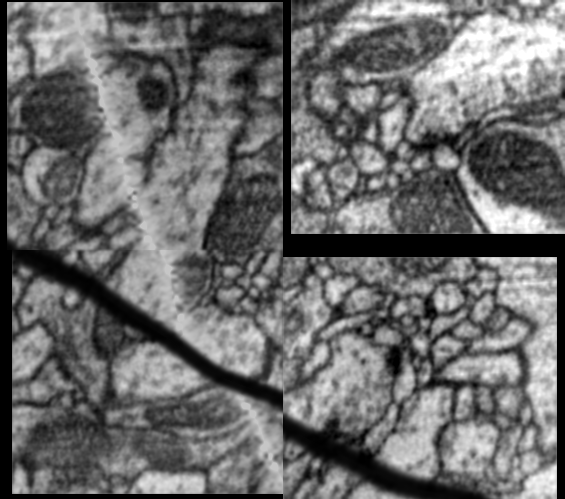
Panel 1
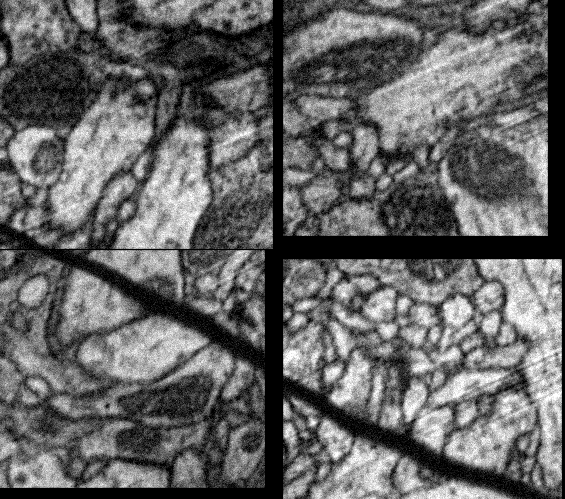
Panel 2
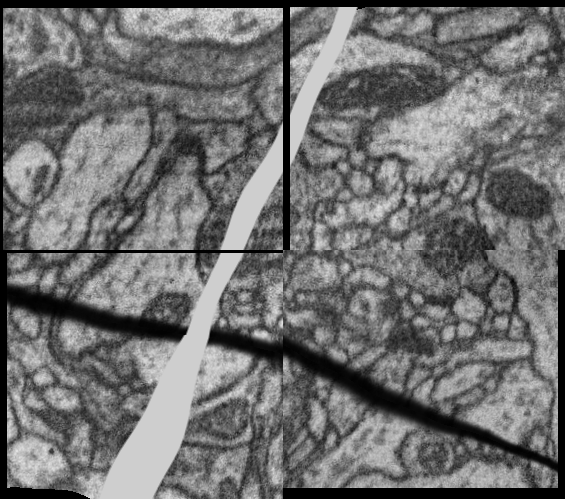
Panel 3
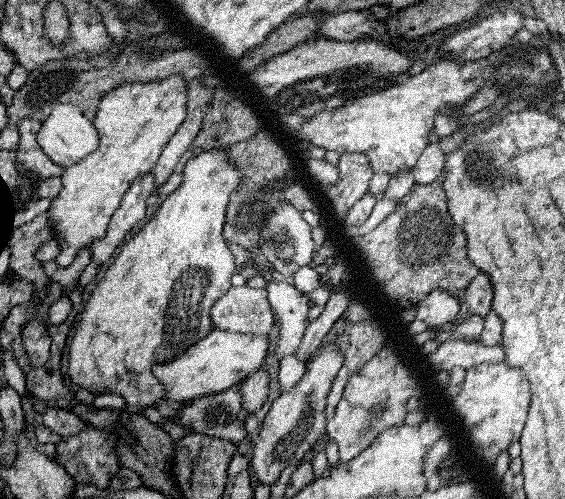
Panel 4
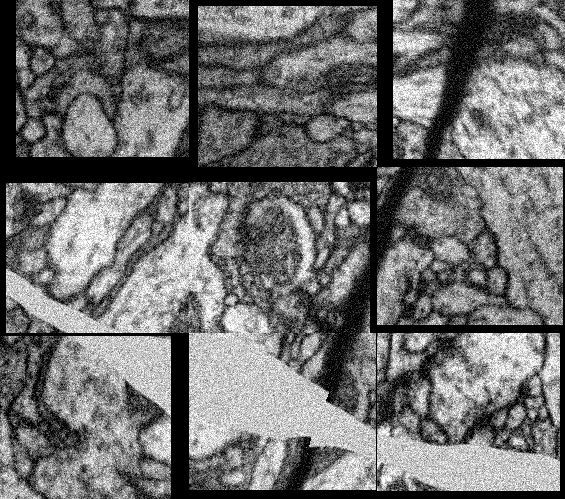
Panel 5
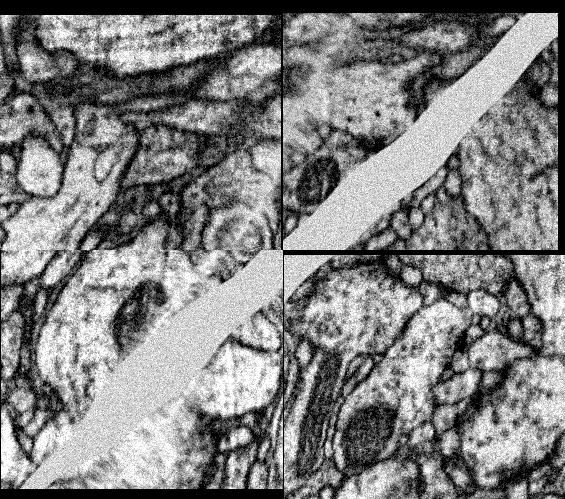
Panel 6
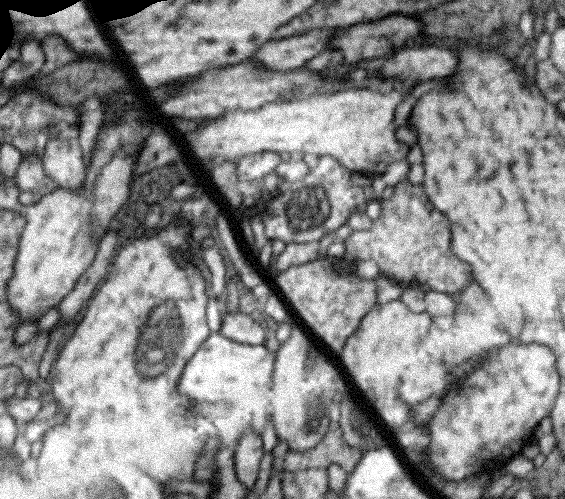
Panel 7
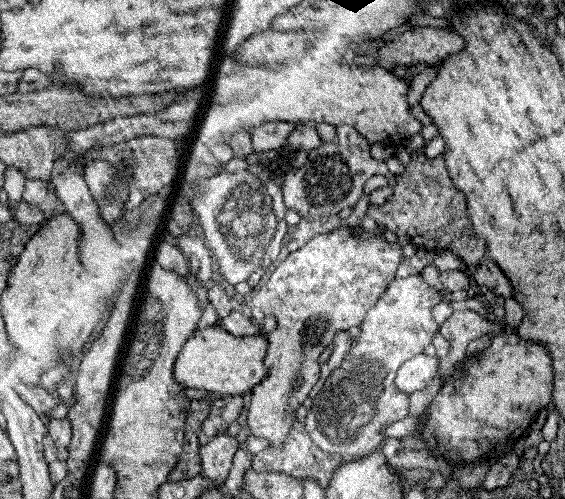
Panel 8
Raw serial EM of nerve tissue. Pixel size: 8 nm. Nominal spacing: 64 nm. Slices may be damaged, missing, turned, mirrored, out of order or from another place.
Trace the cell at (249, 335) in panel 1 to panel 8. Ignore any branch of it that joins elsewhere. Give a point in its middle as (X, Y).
(239, 324)

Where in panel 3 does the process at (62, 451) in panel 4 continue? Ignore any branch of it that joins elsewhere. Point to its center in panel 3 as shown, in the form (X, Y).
(80, 447)

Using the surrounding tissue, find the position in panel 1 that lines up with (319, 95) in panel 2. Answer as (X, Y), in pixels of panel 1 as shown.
(341, 81)

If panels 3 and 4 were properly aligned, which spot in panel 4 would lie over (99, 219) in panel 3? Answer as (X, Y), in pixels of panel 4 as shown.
(136, 182)

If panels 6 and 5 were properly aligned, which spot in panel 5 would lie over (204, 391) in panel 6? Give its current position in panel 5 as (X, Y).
(162, 436)

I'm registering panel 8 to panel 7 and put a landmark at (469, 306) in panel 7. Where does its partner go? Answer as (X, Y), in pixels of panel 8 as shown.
(485, 281)

